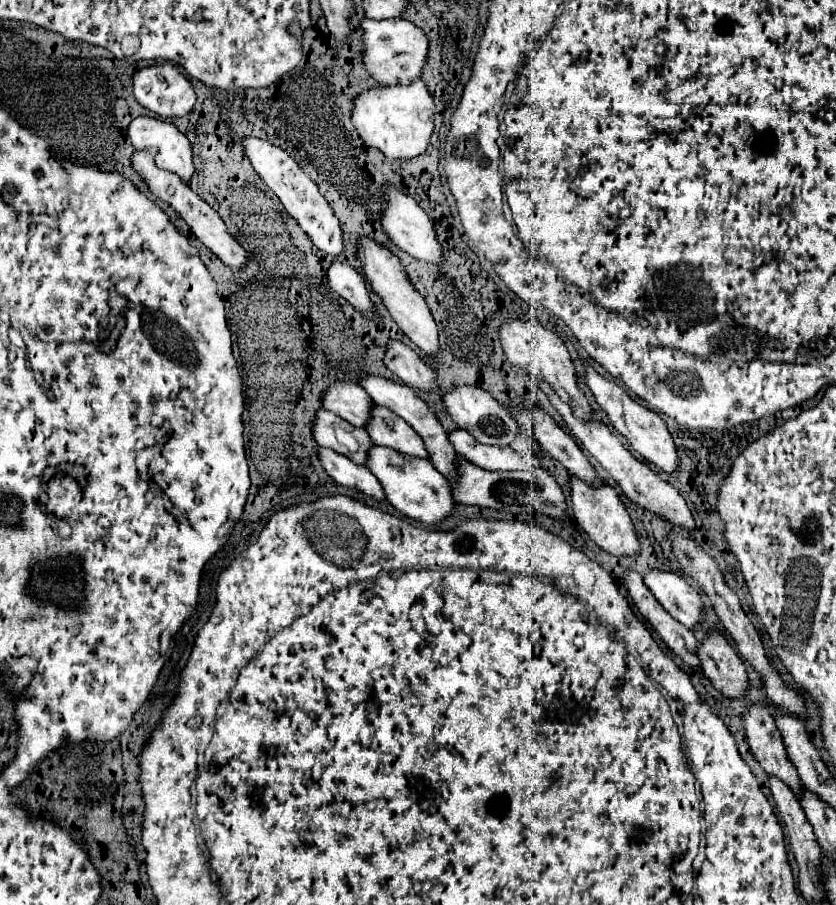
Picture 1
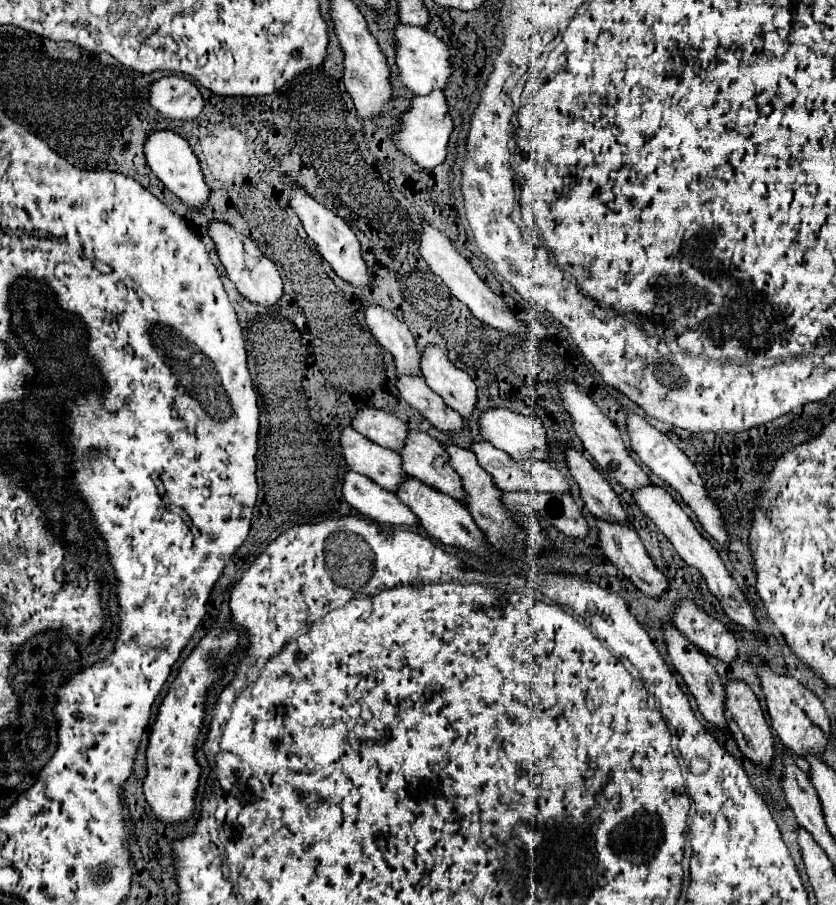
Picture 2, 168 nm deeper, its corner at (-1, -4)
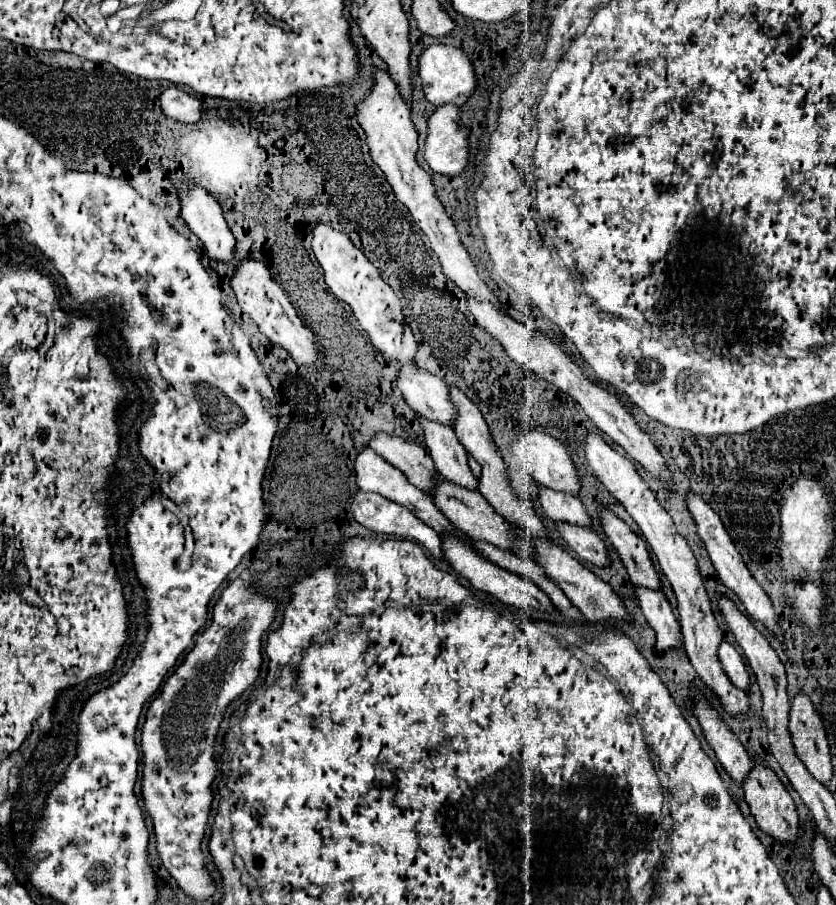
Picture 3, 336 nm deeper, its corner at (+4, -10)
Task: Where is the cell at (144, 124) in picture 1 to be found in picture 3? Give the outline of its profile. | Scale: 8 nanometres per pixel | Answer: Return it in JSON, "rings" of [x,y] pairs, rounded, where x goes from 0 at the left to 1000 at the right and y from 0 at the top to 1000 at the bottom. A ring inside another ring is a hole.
{"rings":[[[214,203],[217,217],[217,239],[228,252],[228,256],[243,267],[250,285],[260,290],[276,290],[281,283],[281,261],[276,259],[264,228],[243,208],[228,208],[226,203]]]}

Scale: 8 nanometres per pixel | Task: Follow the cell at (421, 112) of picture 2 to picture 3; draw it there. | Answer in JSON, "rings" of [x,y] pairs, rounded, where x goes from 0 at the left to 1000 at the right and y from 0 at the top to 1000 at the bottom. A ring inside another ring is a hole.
{"rings":[[[525,117],[513,130],[508,177],[516,188],[532,194],[547,194],[559,186],[561,141],[551,135],[549,117]]]}

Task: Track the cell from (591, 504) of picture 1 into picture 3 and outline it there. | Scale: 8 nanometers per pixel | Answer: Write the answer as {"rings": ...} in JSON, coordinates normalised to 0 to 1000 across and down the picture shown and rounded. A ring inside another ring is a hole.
{"rings":[[[760,652],[760,656],[774,687],[786,701],[786,718],[798,720],[798,718],[817,716],[815,690],[805,681],[795,656],[783,652]]]}

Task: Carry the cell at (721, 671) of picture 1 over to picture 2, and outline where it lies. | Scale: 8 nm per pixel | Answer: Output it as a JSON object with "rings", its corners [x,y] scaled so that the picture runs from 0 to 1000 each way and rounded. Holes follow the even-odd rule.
{"rings":[[[871,751],[866,756],[866,765],[868,765],[868,771],[866,771],[868,800],[871,800],[871,807],[878,811],[888,833],[904,844],[921,846],[921,842],[926,838],[926,820],[923,820],[923,809],[914,796],[914,789],[911,789],[904,767],[897,762],[895,756],[890,756],[885,751]]]}

